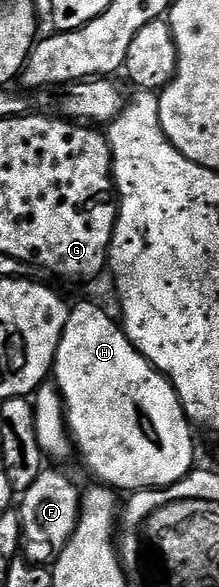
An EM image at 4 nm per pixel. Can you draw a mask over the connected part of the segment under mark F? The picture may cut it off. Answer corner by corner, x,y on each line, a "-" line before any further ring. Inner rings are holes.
44,468
33,486
26,489
20,496
20,505
17,505
20,525
20,540
26,546
24,556
32,564
48,564
65,546
72,537
76,523
79,521
79,507
81,503
81,491
63,473
-
35,545
37,547
29,547

